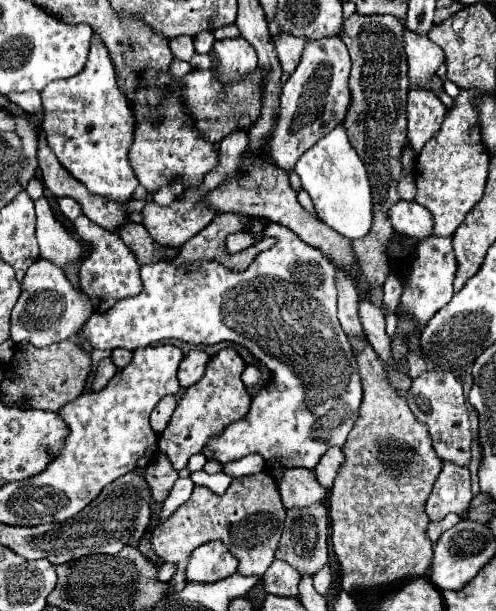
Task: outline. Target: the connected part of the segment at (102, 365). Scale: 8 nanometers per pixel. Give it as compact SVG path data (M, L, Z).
M111 358L101 360L101 362L99 362L99 368L97 368L97 372L95 372L93 390L95 390L95 392L97 392L97 390L103 390L103 388L109 384L109 380L115 376L115 372L117 372L117 366L113 364Z

